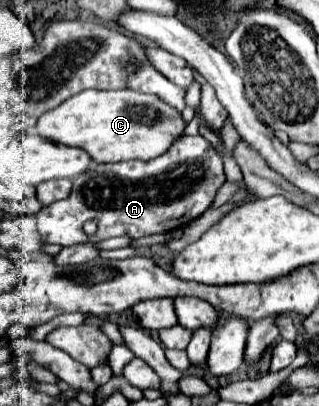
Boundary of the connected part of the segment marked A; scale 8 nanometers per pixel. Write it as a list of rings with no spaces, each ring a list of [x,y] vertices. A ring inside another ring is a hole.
[[[201,134],[185,136],[161,154],[161,158],[151,162],[93,162],[81,178],[73,180],[73,194],[69,194],[65,202],[53,202],[53,206],[45,206],[33,214],[35,228],[41,242],[59,246],[99,242],[113,236],[141,238],[165,234],[175,228],[185,228],[201,216],[215,200],[223,182],[223,160],[213,144]],[[87,220],[97,222],[97,232],[91,236],[83,230]]]

